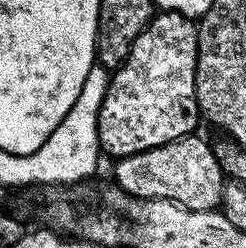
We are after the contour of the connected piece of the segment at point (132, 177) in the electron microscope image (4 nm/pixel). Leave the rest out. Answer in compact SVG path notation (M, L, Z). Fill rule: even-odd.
M192 133L183 139L174 139L160 147L126 155L114 165L114 182L121 190L138 199L168 199L180 203L185 209L213 211L223 202L225 176L210 142L198 139Z

